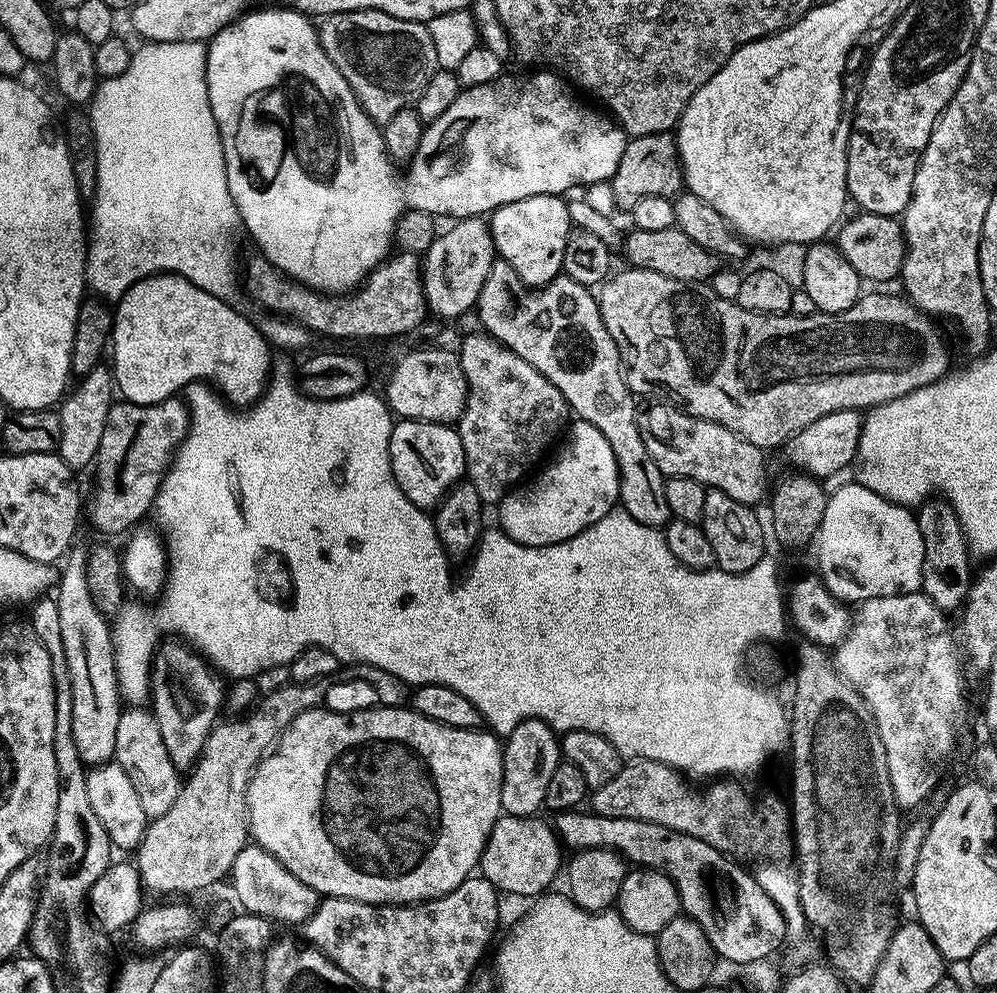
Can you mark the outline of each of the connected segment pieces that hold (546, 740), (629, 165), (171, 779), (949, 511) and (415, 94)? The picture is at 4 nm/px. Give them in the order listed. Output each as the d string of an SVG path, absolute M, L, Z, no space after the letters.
M523 720L503 741L504 769L502 770L501 809L509 816L537 815L544 808L546 789L554 775L554 766L561 762L557 732L541 720Z
M659 132L645 136L633 136L625 143L618 170L610 181L614 190L617 209L630 210L642 202L642 198L666 196L675 198L685 187L684 167L680 165L680 151L672 132Z
M140 706L121 711L114 760L122 766L122 770L126 770L126 774L130 774L130 782L134 782L134 790L138 790L142 810L146 810L148 817L164 816L166 810L174 806L180 793L182 776L170 760L170 753L162 743L162 730L158 730L158 722L151 711Z
M929 498L919 505L915 513L918 530L922 530L922 546L924 561L922 562L922 582L920 587L925 596L938 606L945 614L952 614L955 608L965 607L968 591L972 589L974 579L973 561L968 551L968 539L964 537L962 526L958 522L958 514L943 498Z
M354 10L353 12L333 12L319 21L318 31L322 50L334 62L337 72L342 74L345 85L351 88L353 96L364 108L364 112L377 125L384 125L398 114L398 110L410 108L426 90L426 82L438 71L435 58L434 42L427 27L418 20L394 18L378 10Z

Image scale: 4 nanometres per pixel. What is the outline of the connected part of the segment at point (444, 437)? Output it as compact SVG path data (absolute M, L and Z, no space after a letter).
M397 419L390 434L390 462L392 473L406 498L414 506L435 509L444 495L461 483L465 475L462 438L455 427L425 420Z

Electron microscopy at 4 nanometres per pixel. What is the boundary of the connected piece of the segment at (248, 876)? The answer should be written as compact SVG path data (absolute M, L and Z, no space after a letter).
M249 842L242 850L238 850L238 858L234 858L234 866L230 873L232 880L232 892L235 903L241 904L245 913L253 916L260 916L266 921L280 924L296 924L303 926L310 914L318 908L321 902L321 895L315 892L302 878L294 878L274 854L270 854L261 844Z

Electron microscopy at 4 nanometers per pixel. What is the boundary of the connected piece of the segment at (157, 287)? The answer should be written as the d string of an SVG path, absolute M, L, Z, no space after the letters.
M158 272L134 282L122 299L115 301L112 318L110 371L119 395L121 392L130 404L157 404L175 397L179 388L181 391L190 384L207 382L227 403L241 410L255 404L264 395L273 371L274 352L260 329L240 310L214 298L214 294L206 294L202 286L194 286L194 282L176 272Z

